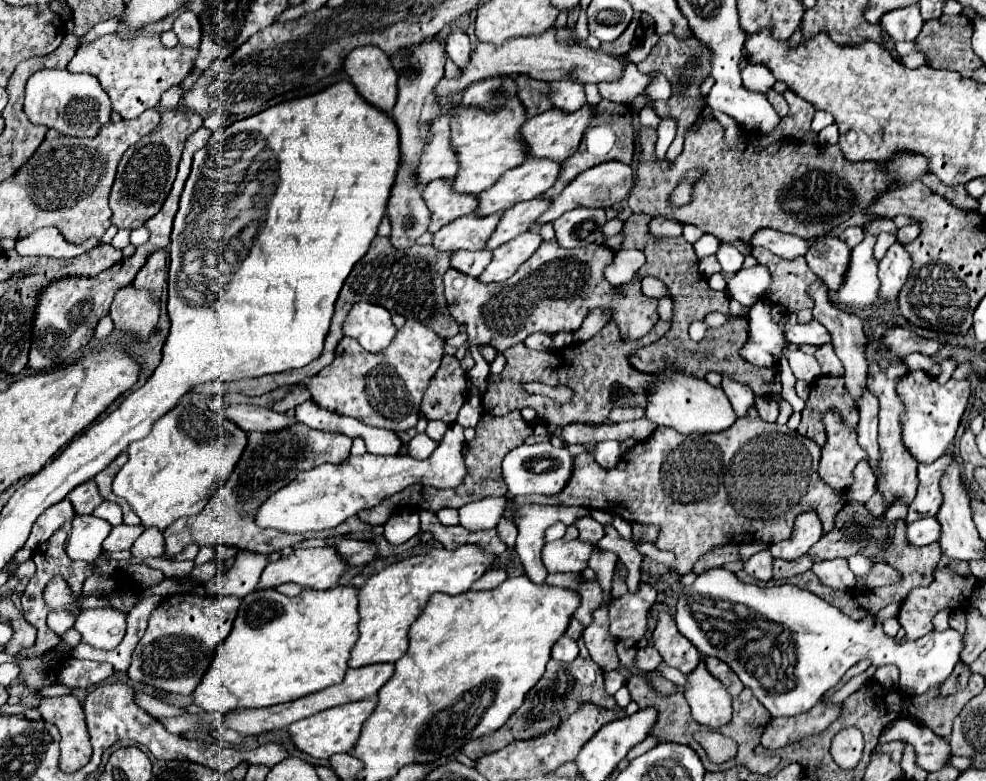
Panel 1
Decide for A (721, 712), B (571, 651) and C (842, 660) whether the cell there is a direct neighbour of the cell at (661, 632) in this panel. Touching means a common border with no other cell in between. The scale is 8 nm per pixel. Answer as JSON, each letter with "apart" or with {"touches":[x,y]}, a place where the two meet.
{"A":{"touches":[695,667]},"B":"apart","C":{"touches":[685,636]}}

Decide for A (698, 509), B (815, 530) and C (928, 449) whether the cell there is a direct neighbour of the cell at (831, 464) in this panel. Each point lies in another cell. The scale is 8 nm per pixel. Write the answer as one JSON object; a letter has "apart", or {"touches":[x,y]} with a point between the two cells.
{"A":{"touches":[824,478]},"B":"apart","C":"apart"}

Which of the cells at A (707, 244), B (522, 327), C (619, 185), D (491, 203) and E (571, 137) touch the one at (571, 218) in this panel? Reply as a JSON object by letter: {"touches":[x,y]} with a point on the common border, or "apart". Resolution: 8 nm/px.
{"A":"apart","B":{"touches":[573,247]},"C":{"touches":[579,206]},"D":"apart","E":"apart"}

